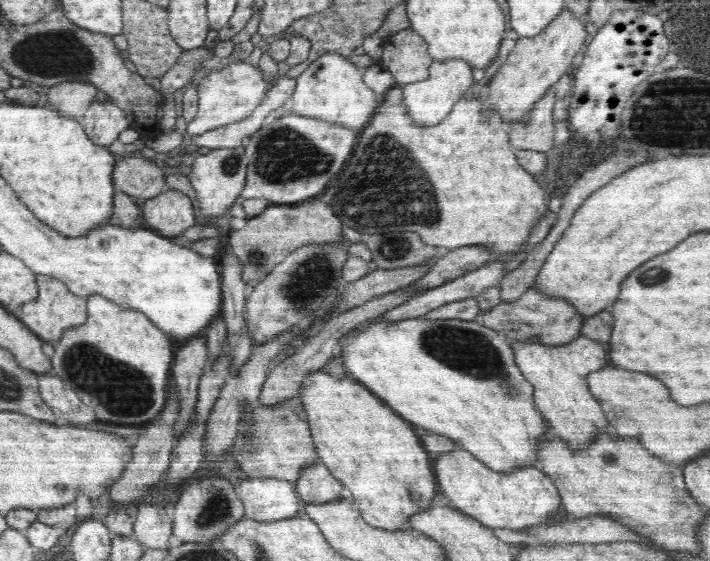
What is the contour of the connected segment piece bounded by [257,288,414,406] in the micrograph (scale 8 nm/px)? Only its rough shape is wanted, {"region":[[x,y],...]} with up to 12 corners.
{"region":[[382,294],[322,323],[277,362],[257,404],[298,397],[308,374],[341,356],[341,336],[412,297]]}

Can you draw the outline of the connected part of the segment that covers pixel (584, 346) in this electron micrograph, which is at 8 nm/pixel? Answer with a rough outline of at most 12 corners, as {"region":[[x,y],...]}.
{"region":[[508,340],[537,410],[572,451],[613,432],[590,372],[602,342]]}

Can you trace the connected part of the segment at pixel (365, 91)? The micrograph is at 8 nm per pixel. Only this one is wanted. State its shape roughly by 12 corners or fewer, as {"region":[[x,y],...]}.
{"region":[[324,53],[295,78],[292,112],[360,134],[381,105],[363,71]]}

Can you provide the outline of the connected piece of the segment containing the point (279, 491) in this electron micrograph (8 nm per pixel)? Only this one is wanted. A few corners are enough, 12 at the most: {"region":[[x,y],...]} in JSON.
{"region":[[251,478],[236,492],[245,516],[262,522],[303,510],[295,483]]}

